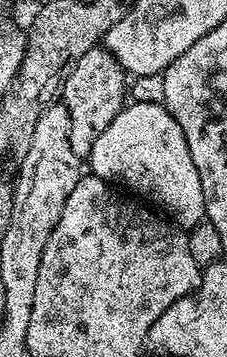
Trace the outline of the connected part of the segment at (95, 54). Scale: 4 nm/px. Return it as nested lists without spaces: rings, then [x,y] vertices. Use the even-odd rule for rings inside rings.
[[[92,48],[83,58],[75,60],[66,72],[59,96],[67,114],[71,114],[71,150],[79,157],[88,158],[99,134],[111,126],[115,114],[119,114],[127,103],[127,73],[106,48]]]

